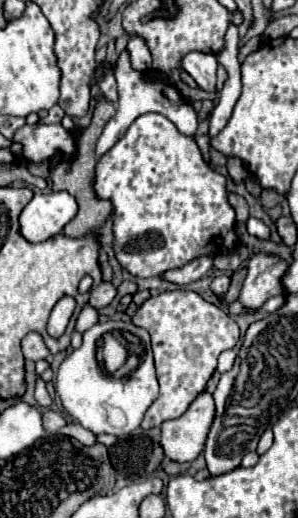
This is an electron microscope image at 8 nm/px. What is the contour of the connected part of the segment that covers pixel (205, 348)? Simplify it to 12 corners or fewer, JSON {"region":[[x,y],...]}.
{"region":[[189,290],[147,298],[159,398],[141,428],[179,418],[239,326]]}

